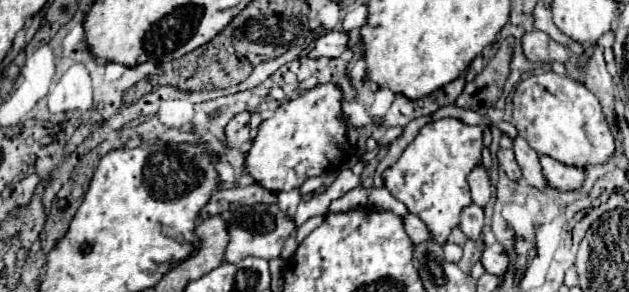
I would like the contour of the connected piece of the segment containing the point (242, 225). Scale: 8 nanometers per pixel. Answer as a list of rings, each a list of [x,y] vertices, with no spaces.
[[[249,205],[249,207],[237,207],[233,211],[225,211],[221,215],[227,223],[229,231],[229,245],[225,249],[225,261],[227,263],[239,263],[245,257],[261,257],[265,261],[279,257],[285,239],[295,231],[295,223],[287,219],[287,215],[277,205]]]

